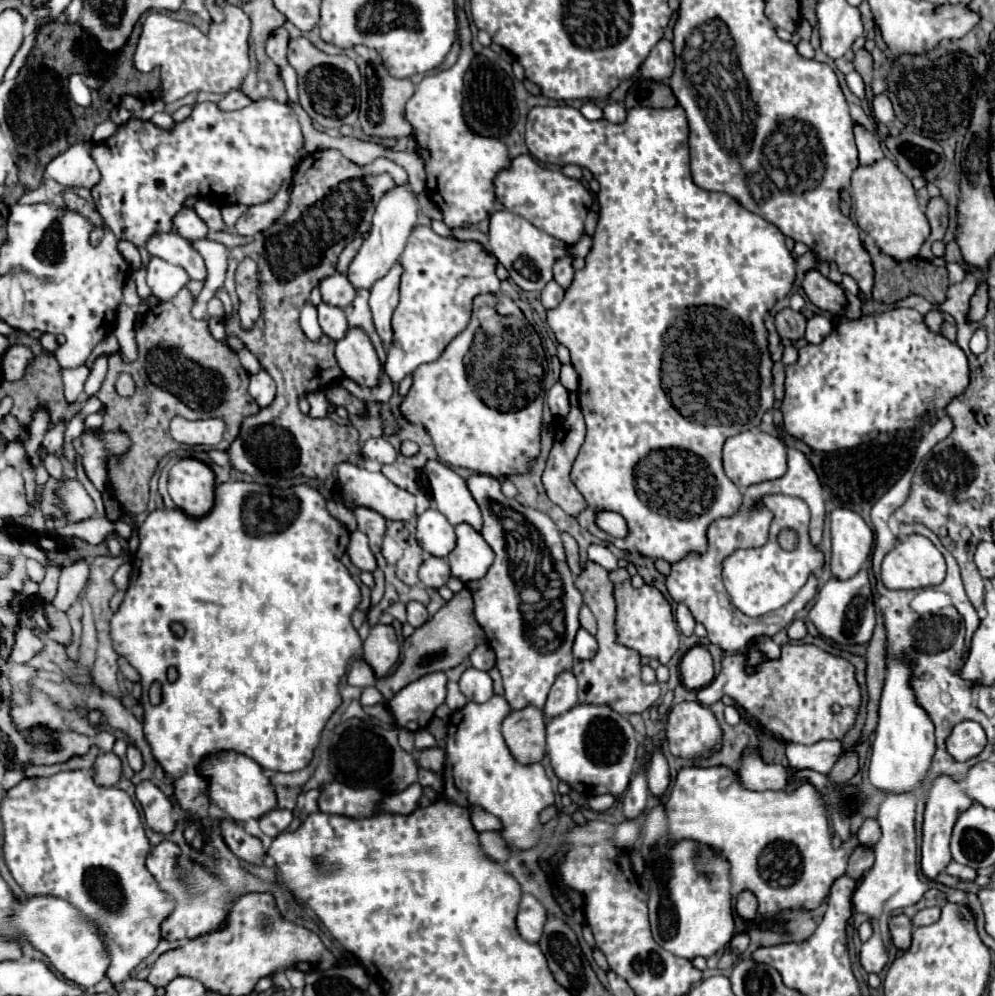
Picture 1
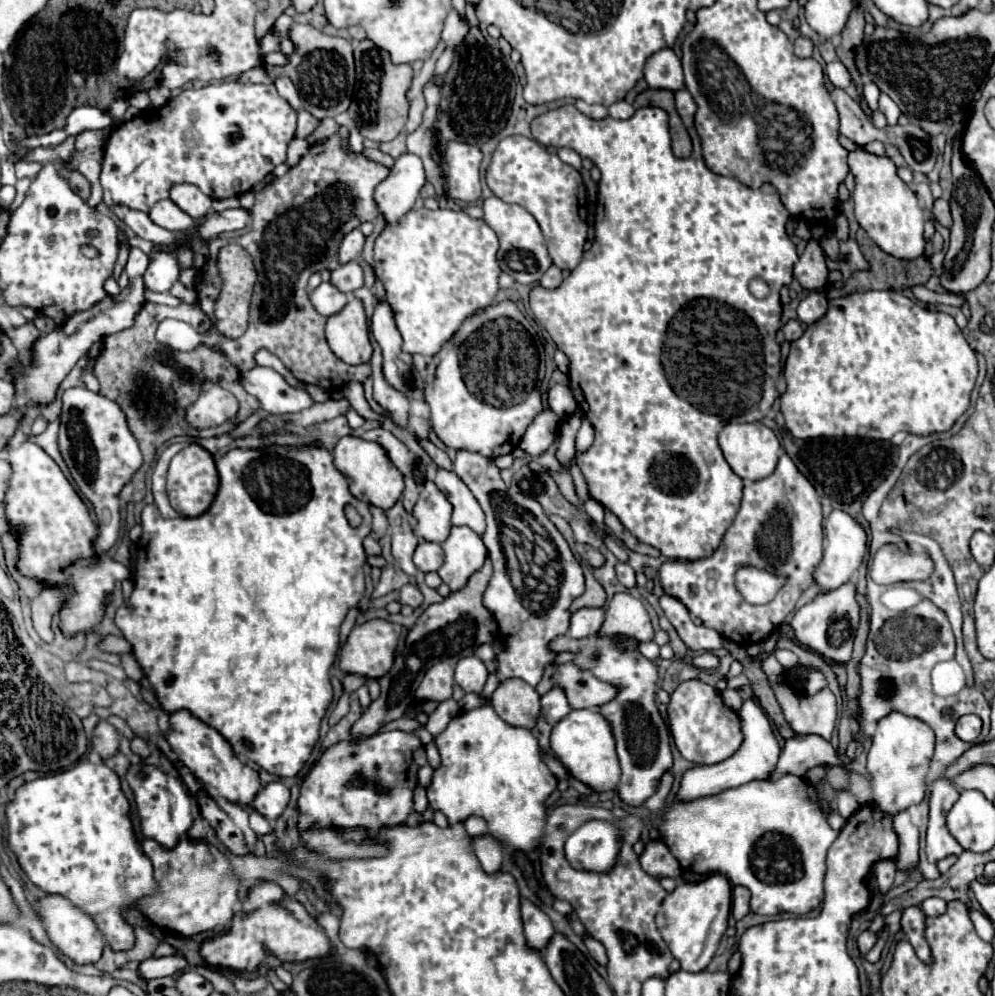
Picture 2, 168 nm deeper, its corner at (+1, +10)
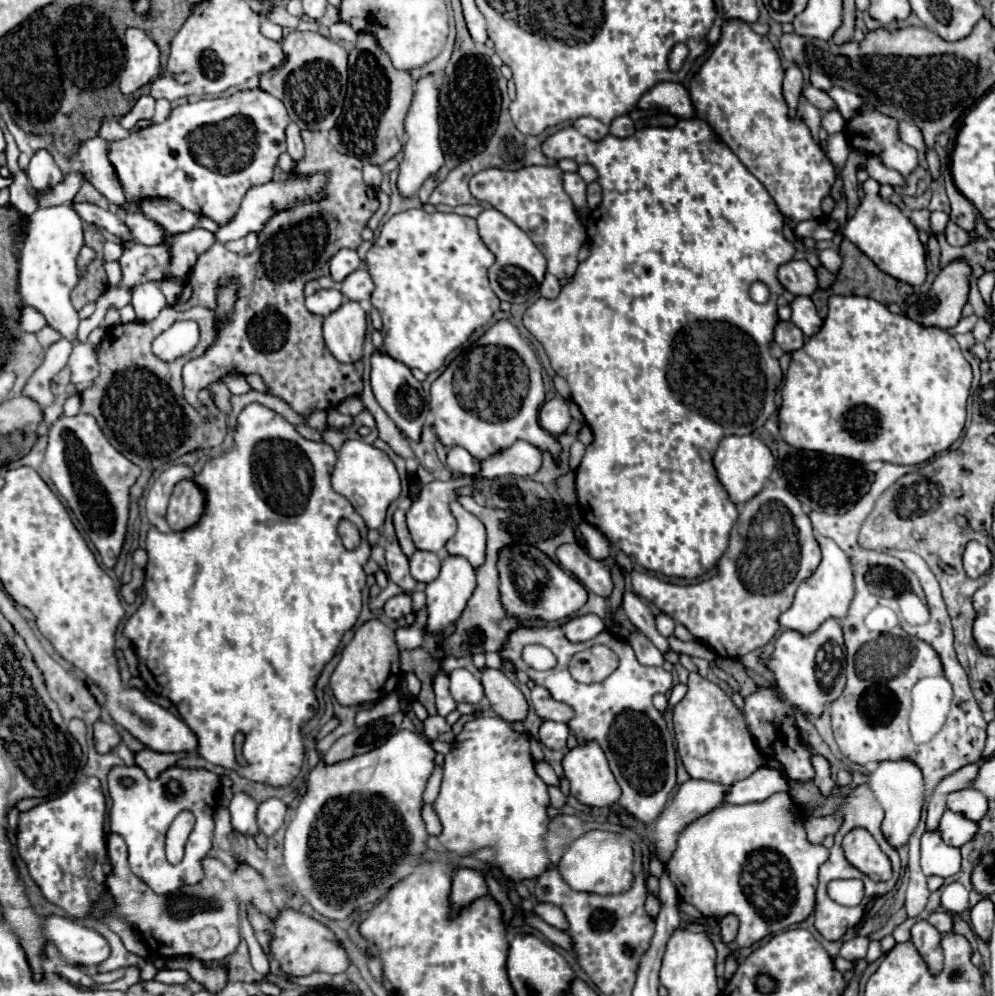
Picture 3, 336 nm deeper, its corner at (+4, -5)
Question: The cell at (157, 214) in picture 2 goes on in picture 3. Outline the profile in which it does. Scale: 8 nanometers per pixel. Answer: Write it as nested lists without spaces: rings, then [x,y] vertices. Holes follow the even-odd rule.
[[[126,212],[124,214],[124,224],[130,228],[130,234],[132,234],[134,242],[146,244],[146,246],[162,244],[162,238],[164,238],[162,228],[158,228],[158,224],[154,224],[146,216],[142,216],[140,212]]]

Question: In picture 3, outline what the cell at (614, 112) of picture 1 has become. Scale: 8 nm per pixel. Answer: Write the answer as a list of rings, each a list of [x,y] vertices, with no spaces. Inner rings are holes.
[[[618,116],[612,124],[610,124],[610,134],[616,138],[628,138],[634,134],[634,122],[630,120],[630,116]]]

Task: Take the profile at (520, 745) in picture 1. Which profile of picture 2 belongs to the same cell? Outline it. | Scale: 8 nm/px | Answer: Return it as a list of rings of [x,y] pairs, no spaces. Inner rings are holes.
[[[505,679],[491,695],[497,715],[513,727],[533,729],[539,719],[541,695],[521,679]]]

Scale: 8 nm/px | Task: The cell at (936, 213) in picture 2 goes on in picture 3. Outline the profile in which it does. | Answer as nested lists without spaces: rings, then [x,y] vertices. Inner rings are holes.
[[[954,222],[948,224],[946,236],[948,236],[948,244],[950,244],[950,246],[966,246],[966,244],[970,244],[970,240],[976,238],[976,234],[958,228]]]

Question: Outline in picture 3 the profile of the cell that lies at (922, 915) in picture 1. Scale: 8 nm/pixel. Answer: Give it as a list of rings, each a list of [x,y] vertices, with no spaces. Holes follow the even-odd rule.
[[[934,912],[928,916],[928,922],[944,934],[948,934],[952,930],[952,916],[948,912]]]

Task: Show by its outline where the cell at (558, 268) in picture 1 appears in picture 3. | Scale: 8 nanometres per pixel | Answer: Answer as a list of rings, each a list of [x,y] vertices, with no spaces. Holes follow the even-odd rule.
[[[530,166],[516,172],[488,168],[472,176],[470,192],[476,200],[492,204],[498,212],[520,226],[548,260],[548,272],[558,280],[574,276],[578,250],[586,240],[586,229],[578,220],[576,208],[562,188],[562,170],[558,166]]]

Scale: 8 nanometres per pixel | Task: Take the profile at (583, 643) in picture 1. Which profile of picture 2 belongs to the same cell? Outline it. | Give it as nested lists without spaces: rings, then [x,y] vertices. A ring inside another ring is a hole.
[[[579,609],[571,615],[571,627],[569,627],[569,637],[573,639],[585,639],[589,635],[595,635],[605,619],[603,609]]]

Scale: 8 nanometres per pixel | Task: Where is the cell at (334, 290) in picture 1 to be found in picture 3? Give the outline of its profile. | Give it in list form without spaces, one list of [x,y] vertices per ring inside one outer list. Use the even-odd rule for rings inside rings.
[[[358,268],[350,276],[346,276],[344,282],[340,284],[340,292],[348,300],[356,300],[356,302],[370,300],[372,290],[374,290],[374,282],[372,282],[372,276],[368,274],[366,268]]]

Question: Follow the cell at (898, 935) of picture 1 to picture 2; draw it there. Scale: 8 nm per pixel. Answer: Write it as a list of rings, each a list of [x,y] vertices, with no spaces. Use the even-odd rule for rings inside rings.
[[[907,907],[901,915],[901,931],[905,933],[907,941],[913,945],[917,957],[925,963],[931,961],[931,951],[927,941],[923,939],[923,927],[925,927],[925,915],[919,907]]]

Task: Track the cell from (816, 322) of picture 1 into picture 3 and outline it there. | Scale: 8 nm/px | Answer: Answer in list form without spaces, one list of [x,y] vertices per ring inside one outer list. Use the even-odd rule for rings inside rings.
[[[796,296],[792,302],[790,302],[790,308],[792,308],[792,322],[806,334],[806,336],[814,336],[820,326],[822,326],[822,320],[818,318],[816,314],[816,308],[812,304],[812,300],[808,296]]]

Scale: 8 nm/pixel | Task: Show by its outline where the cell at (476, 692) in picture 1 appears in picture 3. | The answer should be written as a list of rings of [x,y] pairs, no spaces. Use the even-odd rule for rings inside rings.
[[[452,670],[450,672],[450,692],[456,702],[476,704],[484,698],[484,688],[480,680],[468,670]]]

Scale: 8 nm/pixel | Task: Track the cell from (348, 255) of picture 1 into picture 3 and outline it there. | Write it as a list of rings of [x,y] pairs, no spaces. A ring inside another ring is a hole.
[[[342,248],[330,260],[330,278],[334,280],[334,284],[340,284],[348,274],[352,274],[358,268],[360,268],[360,258],[358,258],[356,250]]]

